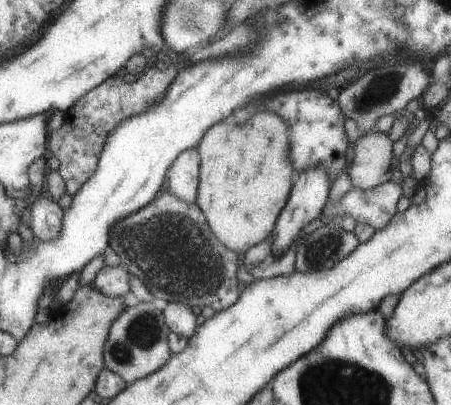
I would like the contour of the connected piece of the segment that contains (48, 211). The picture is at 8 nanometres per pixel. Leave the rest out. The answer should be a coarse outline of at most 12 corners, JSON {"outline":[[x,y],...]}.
{"outline":[[49,195],[31,205],[34,237],[53,241],[61,233],[63,209]]}

